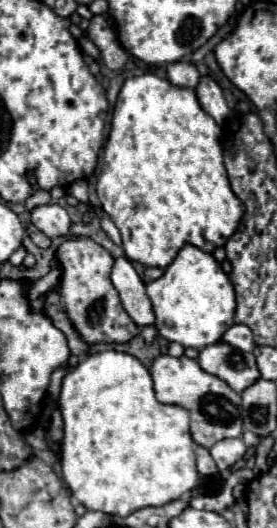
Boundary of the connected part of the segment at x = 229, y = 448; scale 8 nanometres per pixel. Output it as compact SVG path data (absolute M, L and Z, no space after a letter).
M229 438L229 440L219 440L213 448L211 448L211 456L217 464L219 470L227 470L231 468L237 460L241 460L245 456L245 444L241 438Z

